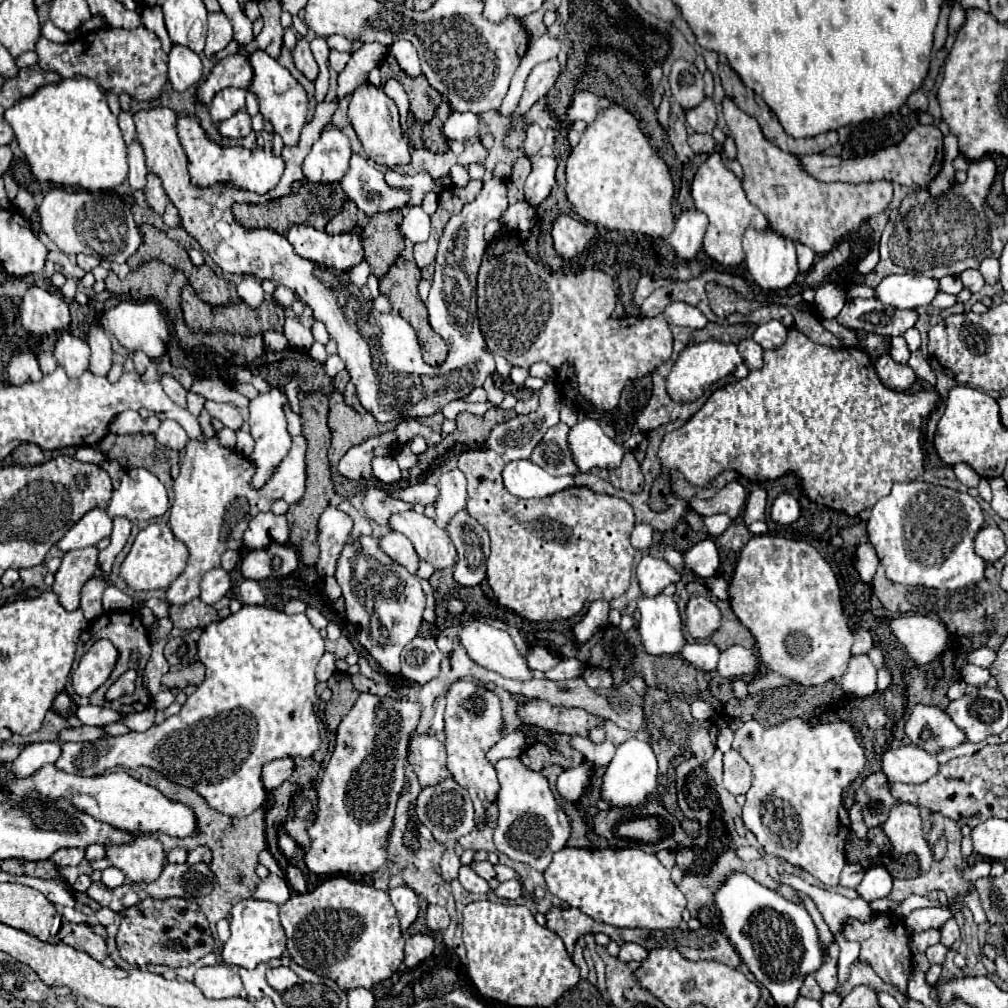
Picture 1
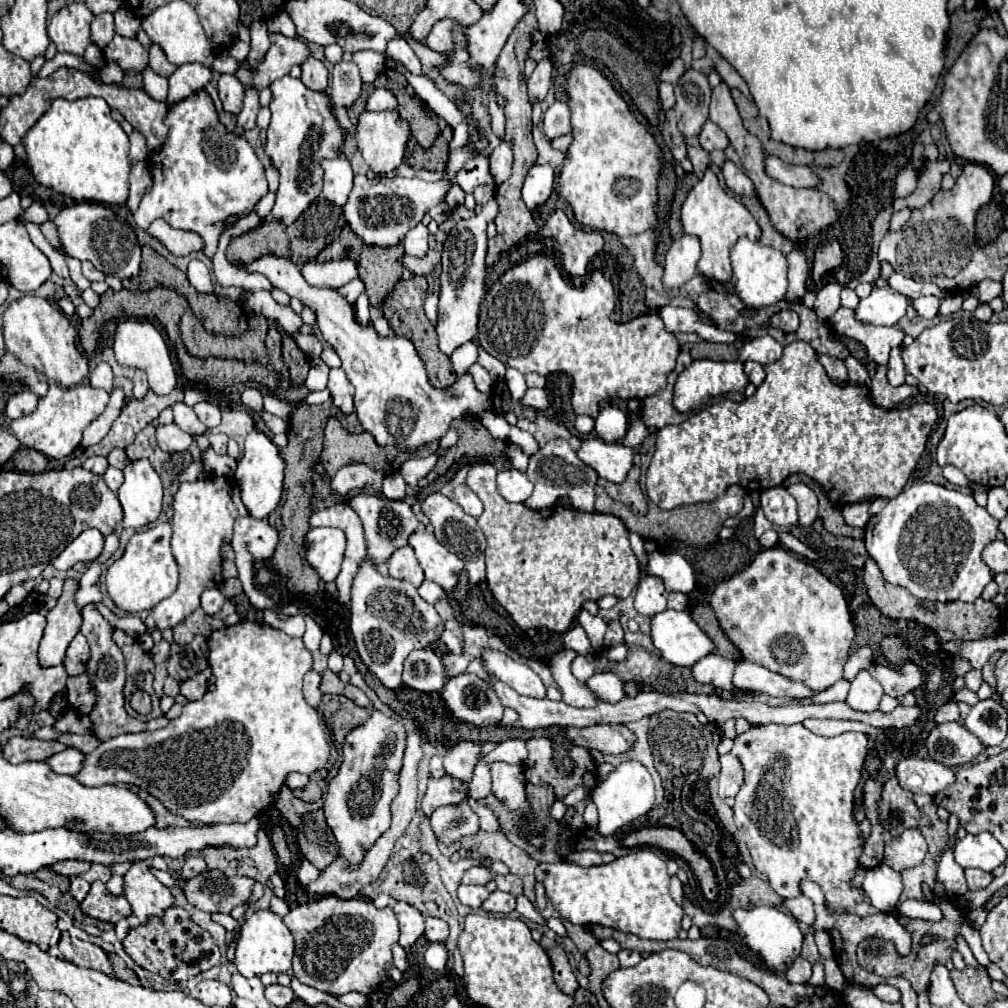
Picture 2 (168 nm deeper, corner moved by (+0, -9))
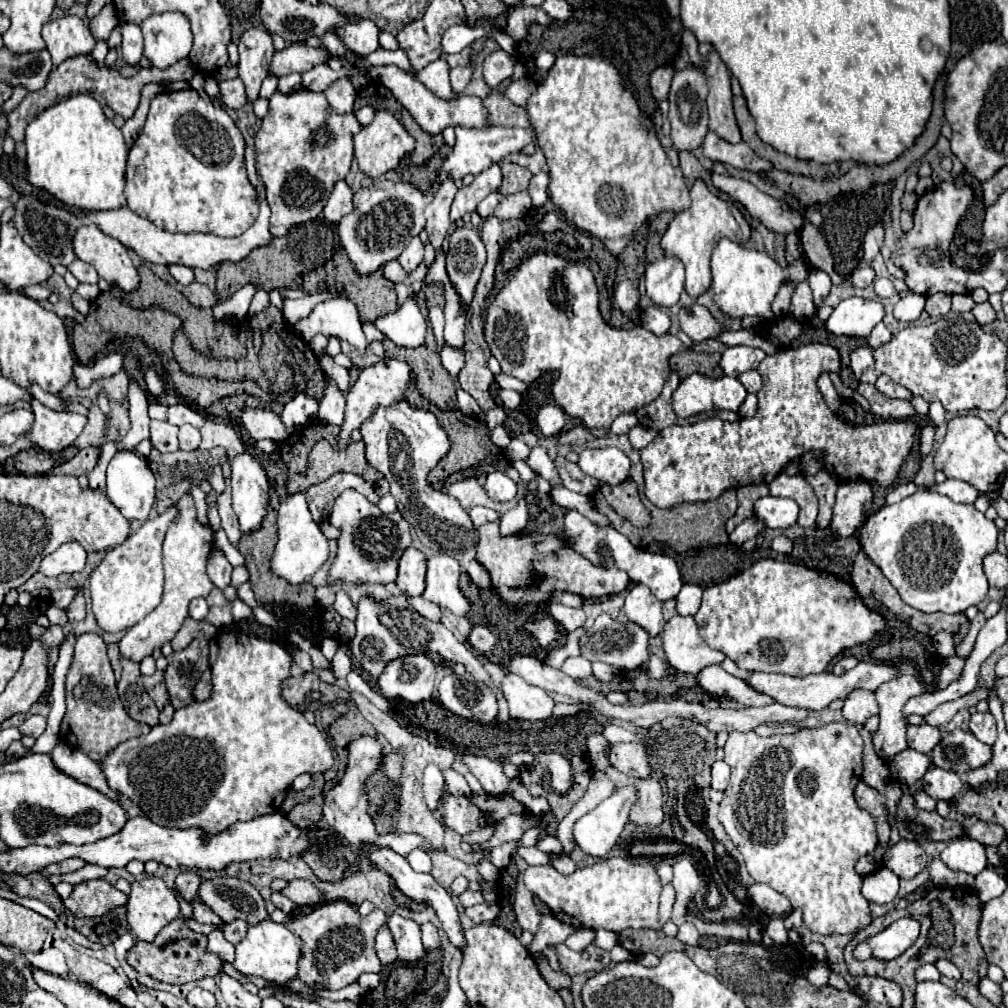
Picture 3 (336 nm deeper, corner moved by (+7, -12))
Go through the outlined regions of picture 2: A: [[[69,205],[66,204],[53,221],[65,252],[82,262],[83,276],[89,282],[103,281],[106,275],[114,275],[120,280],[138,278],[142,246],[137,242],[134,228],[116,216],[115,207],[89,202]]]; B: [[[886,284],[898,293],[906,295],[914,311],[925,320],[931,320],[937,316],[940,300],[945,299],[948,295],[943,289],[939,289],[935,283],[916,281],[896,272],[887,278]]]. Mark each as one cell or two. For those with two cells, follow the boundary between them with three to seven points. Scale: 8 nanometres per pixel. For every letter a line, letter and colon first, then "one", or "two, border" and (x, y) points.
A: two, border (82, 262), (88, 260), (105, 275)
B: two, border (910, 300), (917, 296), (929, 294), (933, 294), (939, 300)

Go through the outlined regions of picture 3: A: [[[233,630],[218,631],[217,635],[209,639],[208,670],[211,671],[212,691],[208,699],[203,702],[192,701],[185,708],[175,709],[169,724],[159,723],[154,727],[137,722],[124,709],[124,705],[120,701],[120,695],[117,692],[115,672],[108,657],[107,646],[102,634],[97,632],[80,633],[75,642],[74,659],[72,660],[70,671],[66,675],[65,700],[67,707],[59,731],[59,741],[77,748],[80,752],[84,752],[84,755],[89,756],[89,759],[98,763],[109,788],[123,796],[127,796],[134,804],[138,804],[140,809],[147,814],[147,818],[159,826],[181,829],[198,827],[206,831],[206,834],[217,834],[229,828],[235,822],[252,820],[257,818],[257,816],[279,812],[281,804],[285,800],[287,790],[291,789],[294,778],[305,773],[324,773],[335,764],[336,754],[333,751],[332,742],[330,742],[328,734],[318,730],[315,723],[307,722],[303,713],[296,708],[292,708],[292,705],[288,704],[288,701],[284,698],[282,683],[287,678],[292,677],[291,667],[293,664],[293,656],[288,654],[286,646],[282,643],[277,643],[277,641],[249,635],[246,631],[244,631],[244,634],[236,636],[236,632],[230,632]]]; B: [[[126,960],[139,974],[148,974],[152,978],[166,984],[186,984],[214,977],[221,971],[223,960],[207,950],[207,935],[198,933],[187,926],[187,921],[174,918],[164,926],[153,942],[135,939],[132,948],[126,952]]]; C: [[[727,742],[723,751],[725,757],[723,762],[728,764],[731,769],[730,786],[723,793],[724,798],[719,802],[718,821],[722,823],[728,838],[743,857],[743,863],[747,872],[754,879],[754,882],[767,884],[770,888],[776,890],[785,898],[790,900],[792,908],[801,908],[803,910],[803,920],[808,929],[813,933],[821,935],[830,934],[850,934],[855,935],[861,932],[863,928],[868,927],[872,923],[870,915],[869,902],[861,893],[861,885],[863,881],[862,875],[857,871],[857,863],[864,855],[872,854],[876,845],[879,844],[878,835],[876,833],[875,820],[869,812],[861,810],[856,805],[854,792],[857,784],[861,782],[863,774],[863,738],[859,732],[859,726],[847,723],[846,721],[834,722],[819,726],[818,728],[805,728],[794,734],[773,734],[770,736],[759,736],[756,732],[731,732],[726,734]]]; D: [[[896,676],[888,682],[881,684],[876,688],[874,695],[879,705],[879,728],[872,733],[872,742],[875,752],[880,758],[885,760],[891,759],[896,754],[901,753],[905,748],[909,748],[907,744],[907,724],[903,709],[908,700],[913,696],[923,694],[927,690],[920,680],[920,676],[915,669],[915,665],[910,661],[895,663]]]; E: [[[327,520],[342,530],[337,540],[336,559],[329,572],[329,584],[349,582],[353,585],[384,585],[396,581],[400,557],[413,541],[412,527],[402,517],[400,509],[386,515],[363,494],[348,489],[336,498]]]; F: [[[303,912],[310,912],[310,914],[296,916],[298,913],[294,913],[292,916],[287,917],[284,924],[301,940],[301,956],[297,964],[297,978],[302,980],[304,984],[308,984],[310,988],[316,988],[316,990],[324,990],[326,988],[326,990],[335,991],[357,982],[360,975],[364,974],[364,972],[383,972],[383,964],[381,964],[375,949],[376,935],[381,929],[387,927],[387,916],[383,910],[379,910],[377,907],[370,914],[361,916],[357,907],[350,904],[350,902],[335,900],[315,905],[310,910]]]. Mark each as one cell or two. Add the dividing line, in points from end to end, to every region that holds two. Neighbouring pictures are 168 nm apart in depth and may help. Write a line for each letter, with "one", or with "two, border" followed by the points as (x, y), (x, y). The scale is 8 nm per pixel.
A: two, border (152, 727), (148, 733), (125, 739), (108, 751), (97, 762)
B: one
C: one
D: one
E: one
F: one

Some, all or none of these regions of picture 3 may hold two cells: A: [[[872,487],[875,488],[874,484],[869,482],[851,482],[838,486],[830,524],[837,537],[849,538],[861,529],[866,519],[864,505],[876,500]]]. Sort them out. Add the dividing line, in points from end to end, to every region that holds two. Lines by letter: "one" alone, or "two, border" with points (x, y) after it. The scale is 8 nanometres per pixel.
A: one

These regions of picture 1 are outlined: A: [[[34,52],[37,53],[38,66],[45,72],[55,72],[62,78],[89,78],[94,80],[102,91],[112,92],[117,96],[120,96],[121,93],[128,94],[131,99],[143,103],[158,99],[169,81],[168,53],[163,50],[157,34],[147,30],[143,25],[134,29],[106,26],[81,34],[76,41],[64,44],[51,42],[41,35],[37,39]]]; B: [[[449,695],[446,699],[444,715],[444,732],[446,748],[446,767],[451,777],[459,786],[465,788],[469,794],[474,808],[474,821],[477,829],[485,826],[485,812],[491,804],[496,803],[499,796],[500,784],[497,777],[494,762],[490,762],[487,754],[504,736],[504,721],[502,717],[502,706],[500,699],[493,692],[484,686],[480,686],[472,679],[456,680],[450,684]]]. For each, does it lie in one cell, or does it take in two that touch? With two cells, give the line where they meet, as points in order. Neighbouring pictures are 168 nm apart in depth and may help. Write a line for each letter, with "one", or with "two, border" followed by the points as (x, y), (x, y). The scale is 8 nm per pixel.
A: one
B: one

